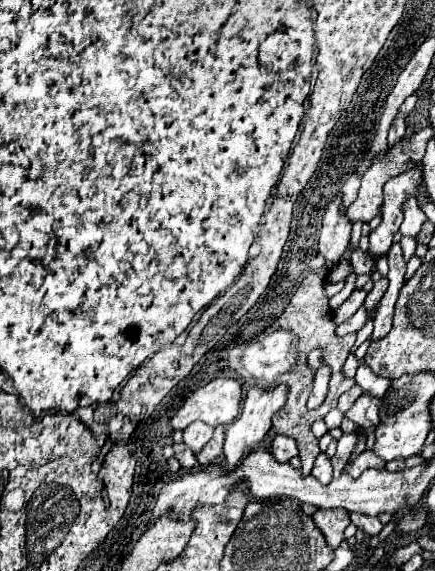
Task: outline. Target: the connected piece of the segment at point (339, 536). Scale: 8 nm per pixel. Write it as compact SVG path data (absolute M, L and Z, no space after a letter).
M339 509L339 515L337 515L337 511L317 511L313 515L313 521L325 535L327 545L333 551L339 549L339 545L343 541L343 531L349 525L349 513L345 509Z

